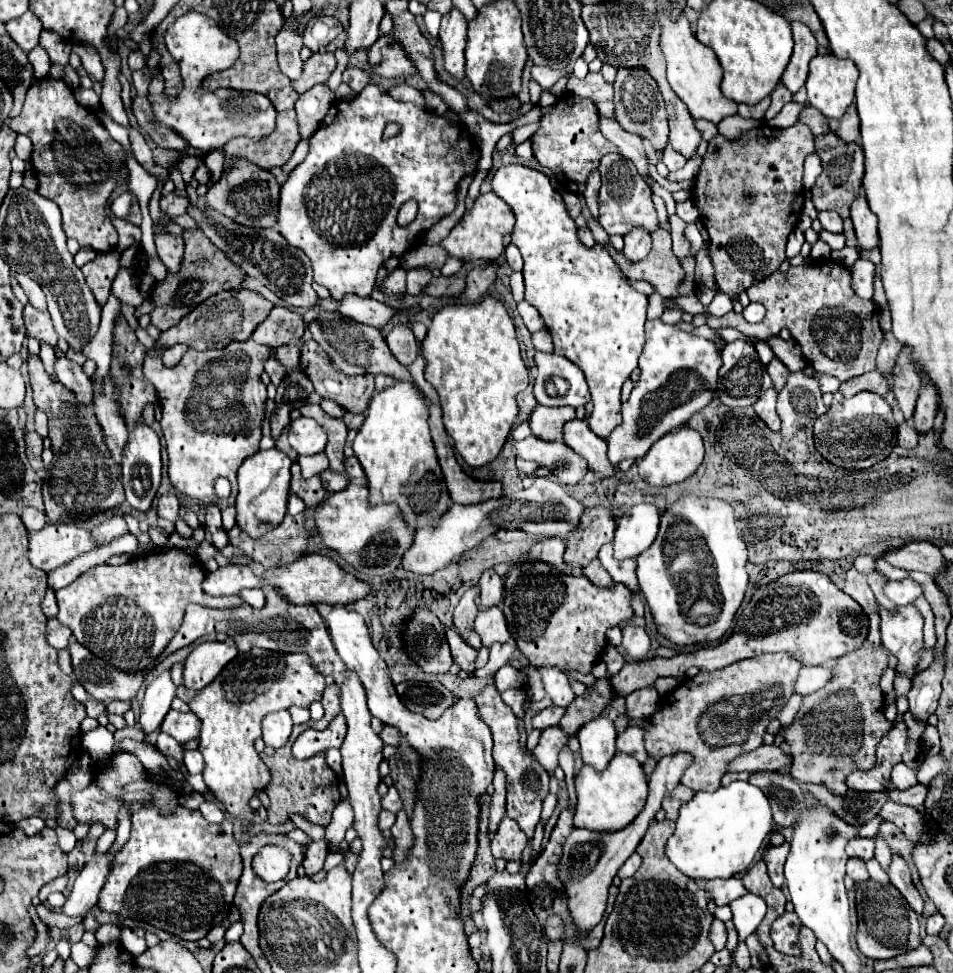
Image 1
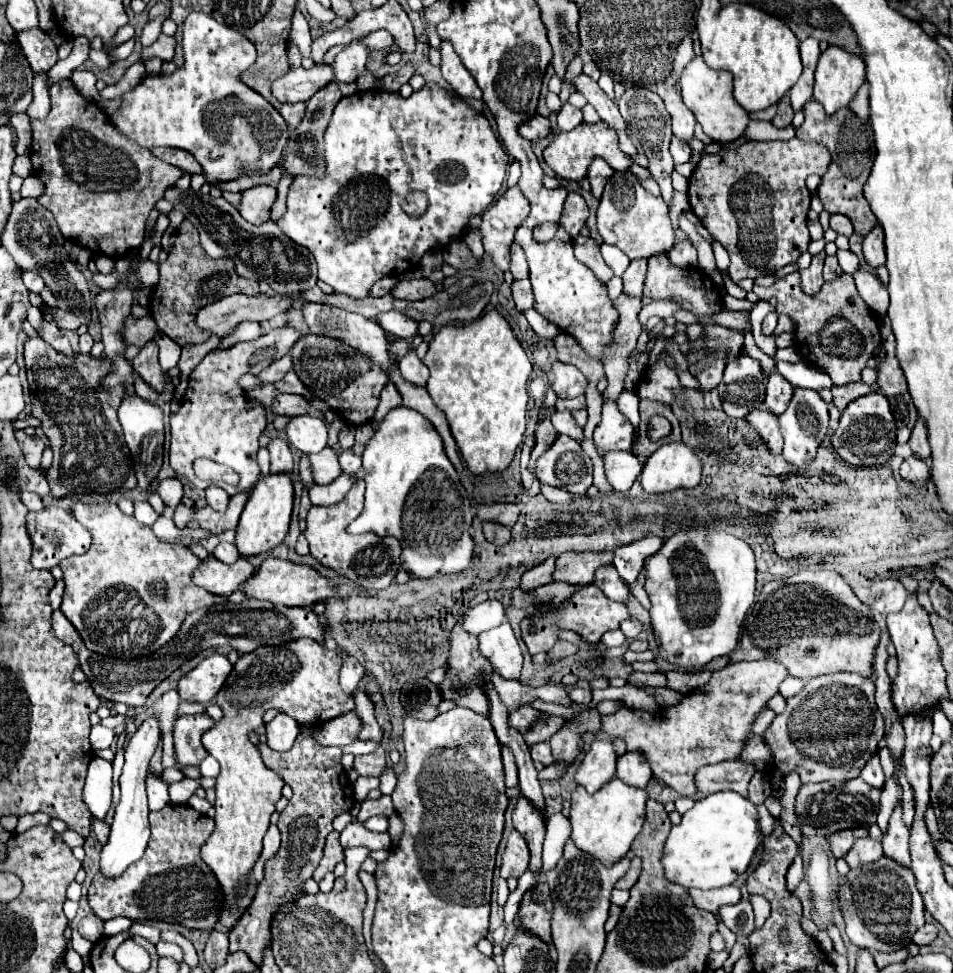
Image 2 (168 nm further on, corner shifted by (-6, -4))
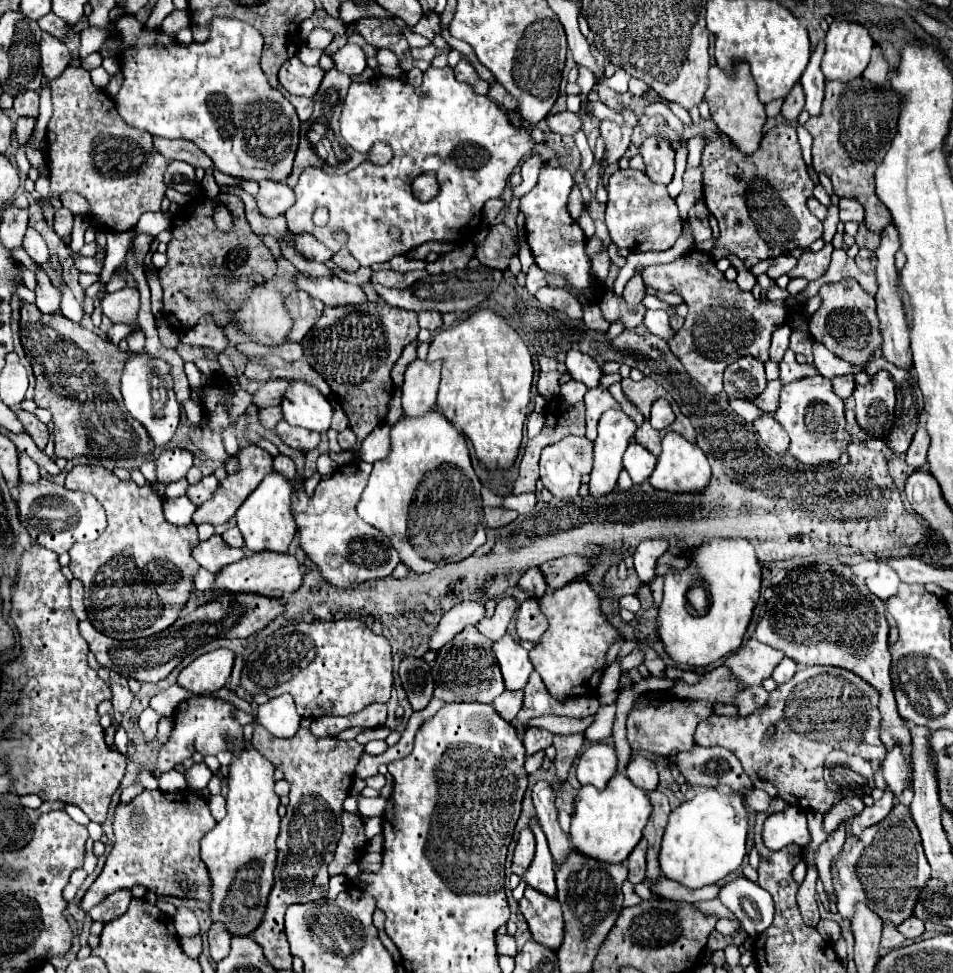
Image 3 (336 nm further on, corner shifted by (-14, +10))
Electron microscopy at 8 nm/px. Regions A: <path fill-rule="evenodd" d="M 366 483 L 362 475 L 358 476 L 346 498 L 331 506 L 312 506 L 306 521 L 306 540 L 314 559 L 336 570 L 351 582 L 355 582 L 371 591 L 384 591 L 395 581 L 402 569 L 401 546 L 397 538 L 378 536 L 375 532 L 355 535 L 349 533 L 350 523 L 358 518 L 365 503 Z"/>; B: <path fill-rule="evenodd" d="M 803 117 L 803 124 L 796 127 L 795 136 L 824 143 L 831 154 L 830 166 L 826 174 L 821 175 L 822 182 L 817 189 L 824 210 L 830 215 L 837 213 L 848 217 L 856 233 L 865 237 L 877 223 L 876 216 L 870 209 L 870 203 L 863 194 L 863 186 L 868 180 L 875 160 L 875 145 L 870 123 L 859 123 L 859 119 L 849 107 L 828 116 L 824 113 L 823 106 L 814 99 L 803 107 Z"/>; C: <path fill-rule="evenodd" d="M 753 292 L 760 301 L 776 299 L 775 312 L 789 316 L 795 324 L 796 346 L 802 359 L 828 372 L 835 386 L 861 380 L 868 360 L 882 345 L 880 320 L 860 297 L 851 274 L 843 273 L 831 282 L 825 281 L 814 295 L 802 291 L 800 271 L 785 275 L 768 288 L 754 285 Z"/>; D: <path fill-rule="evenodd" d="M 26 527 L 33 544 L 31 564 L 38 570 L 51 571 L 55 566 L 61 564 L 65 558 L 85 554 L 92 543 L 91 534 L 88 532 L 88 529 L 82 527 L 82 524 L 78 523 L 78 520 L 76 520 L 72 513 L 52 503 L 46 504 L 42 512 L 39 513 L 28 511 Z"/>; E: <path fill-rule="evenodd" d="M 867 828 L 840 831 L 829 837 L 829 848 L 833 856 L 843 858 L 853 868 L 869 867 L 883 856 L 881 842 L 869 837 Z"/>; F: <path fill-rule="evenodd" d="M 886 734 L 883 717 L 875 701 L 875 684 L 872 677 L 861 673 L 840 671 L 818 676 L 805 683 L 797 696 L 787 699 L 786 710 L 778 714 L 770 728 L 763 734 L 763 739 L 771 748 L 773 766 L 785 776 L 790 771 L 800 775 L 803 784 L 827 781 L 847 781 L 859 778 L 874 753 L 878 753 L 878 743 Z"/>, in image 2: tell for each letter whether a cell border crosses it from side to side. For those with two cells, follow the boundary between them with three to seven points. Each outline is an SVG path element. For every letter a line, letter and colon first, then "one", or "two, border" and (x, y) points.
A: one
B: one
C: one
D: one
E: two, border (868, 837), (860, 838), (845, 853), (843, 858)
F: one

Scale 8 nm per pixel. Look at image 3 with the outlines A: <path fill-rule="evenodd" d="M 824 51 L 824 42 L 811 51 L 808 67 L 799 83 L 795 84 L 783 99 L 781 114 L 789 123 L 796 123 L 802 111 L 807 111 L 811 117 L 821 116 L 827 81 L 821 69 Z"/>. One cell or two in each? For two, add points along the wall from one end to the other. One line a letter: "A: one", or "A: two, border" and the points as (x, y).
A: two, border (799, 82), (804, 94), (805, 110)

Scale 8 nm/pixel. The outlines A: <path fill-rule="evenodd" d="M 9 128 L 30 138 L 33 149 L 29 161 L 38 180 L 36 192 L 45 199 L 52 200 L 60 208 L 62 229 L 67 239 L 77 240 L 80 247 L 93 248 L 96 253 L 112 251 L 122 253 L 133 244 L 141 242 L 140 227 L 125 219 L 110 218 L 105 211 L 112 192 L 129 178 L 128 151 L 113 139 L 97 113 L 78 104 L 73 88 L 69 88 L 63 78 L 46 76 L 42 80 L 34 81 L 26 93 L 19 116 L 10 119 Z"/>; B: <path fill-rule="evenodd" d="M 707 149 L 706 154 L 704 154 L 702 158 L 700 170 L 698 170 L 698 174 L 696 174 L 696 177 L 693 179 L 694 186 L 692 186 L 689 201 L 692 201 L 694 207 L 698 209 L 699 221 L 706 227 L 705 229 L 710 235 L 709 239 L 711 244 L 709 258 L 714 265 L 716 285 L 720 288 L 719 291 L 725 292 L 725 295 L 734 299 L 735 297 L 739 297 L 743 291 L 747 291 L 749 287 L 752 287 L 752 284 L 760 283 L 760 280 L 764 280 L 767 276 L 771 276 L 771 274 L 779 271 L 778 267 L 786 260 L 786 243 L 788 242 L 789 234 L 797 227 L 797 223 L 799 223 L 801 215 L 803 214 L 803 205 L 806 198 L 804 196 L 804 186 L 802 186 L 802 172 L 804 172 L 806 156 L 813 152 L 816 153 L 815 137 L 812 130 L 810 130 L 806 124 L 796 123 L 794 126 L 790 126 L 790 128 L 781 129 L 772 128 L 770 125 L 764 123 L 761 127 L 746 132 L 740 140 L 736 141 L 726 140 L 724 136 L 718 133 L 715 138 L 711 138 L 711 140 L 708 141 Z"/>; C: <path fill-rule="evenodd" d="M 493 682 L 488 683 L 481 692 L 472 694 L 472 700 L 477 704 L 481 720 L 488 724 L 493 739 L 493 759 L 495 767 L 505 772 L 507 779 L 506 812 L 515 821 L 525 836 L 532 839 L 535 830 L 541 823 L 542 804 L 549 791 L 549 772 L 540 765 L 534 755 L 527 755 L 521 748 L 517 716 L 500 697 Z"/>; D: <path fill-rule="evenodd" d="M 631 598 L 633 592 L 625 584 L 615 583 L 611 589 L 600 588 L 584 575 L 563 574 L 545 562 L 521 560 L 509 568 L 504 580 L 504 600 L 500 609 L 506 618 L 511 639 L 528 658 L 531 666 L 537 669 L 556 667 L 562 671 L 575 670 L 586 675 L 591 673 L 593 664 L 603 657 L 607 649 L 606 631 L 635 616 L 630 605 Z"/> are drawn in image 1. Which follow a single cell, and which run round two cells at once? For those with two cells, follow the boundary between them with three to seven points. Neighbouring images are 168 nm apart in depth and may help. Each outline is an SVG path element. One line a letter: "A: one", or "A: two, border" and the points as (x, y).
A: two, border (111, 218), (110, 220), (118, 234), (117, 250)
B: one
C: one
D: one

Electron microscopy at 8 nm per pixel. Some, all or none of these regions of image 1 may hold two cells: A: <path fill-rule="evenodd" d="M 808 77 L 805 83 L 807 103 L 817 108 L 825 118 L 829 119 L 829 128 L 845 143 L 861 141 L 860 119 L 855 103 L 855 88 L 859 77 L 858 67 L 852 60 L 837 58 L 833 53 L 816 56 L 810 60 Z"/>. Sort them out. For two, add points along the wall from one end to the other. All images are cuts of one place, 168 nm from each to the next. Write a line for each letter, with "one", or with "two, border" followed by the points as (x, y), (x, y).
A: two, border (854, 103), (837, 119), (829, 119)

